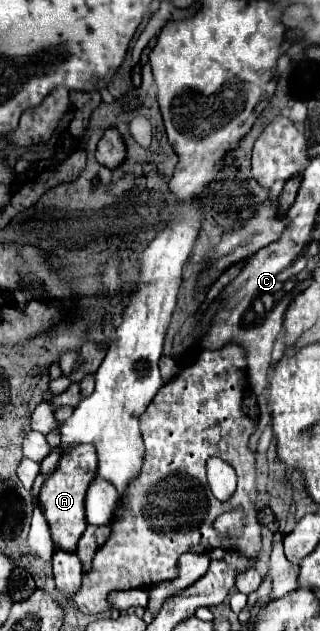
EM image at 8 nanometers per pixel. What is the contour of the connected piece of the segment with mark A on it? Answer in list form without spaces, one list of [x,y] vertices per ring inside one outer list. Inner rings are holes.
[[[79,444],[79,446],[61,454],[61,460],[59,460],[55,472],[41,488],[39,506],[43,508],[45,518],[49,522],[53,542],[55,542],[55,546],[59,546],[67,552],[73,552],[77,548],[77,542],[87,528],[85,492],[87,492],[91,480],[95,478],[95,474],[97,474],[97,452],[89,444]]]

